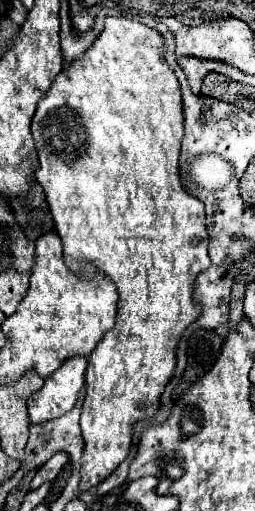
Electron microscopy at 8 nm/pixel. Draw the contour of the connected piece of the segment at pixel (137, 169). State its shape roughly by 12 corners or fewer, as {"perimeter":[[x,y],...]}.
{"perimeter":[[106,18],[32,136],[64,262],[118,290],[78,490],[160,410],[204,204],[162,36]]}

